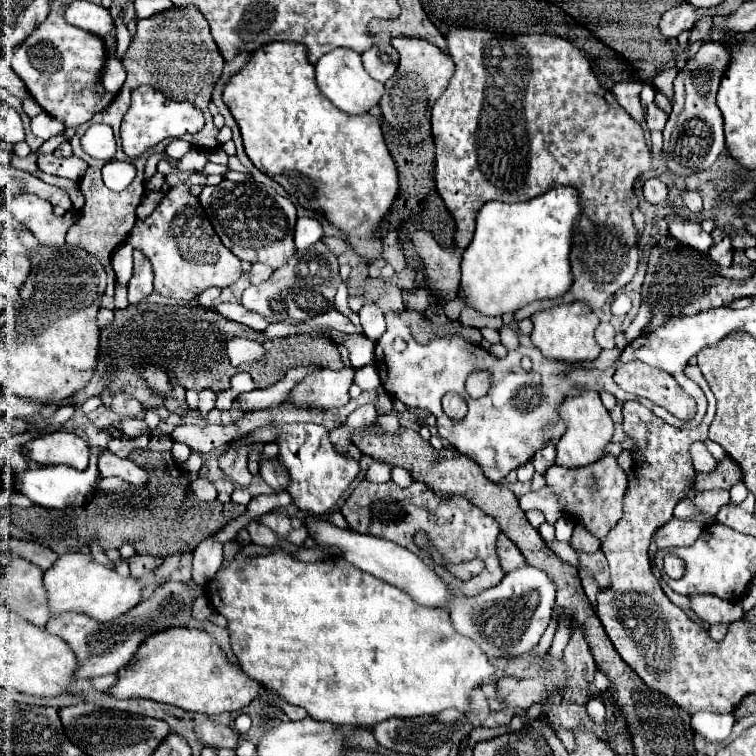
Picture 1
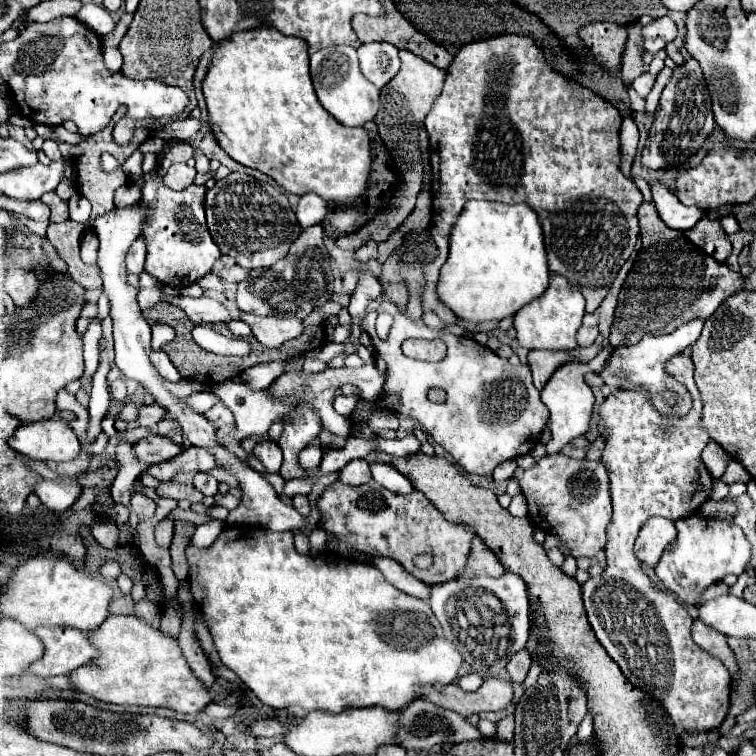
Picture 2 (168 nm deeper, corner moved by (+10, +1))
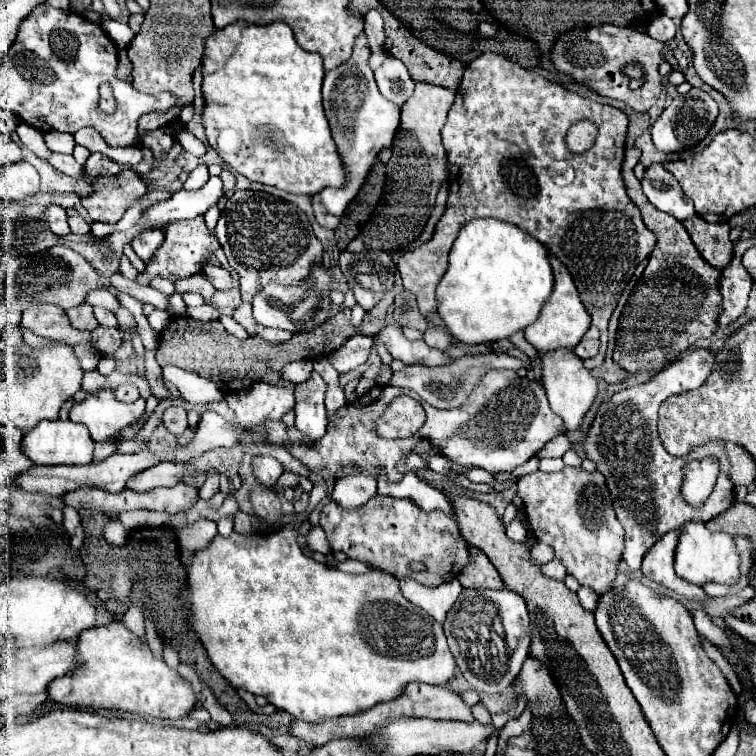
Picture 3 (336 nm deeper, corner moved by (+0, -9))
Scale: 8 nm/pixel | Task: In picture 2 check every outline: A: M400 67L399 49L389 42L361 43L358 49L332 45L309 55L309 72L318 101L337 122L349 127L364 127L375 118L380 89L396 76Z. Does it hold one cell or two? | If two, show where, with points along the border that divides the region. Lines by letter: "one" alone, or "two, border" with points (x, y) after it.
A: two, border (357, 49), (356, 54), (361, 73), (379, 89)

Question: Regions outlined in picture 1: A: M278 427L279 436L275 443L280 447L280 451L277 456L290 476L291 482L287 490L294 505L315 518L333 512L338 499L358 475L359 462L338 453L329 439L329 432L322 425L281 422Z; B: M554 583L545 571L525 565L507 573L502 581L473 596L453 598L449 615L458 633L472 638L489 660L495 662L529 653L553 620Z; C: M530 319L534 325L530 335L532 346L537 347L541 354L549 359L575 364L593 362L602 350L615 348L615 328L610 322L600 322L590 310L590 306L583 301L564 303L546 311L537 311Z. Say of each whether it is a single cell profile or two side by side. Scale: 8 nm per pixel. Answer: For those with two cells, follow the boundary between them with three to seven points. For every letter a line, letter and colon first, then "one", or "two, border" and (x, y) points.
A: one
B: one
C: two, border (601, 322), (594, 330), (594, 337), (595, 341), (603, 349)

